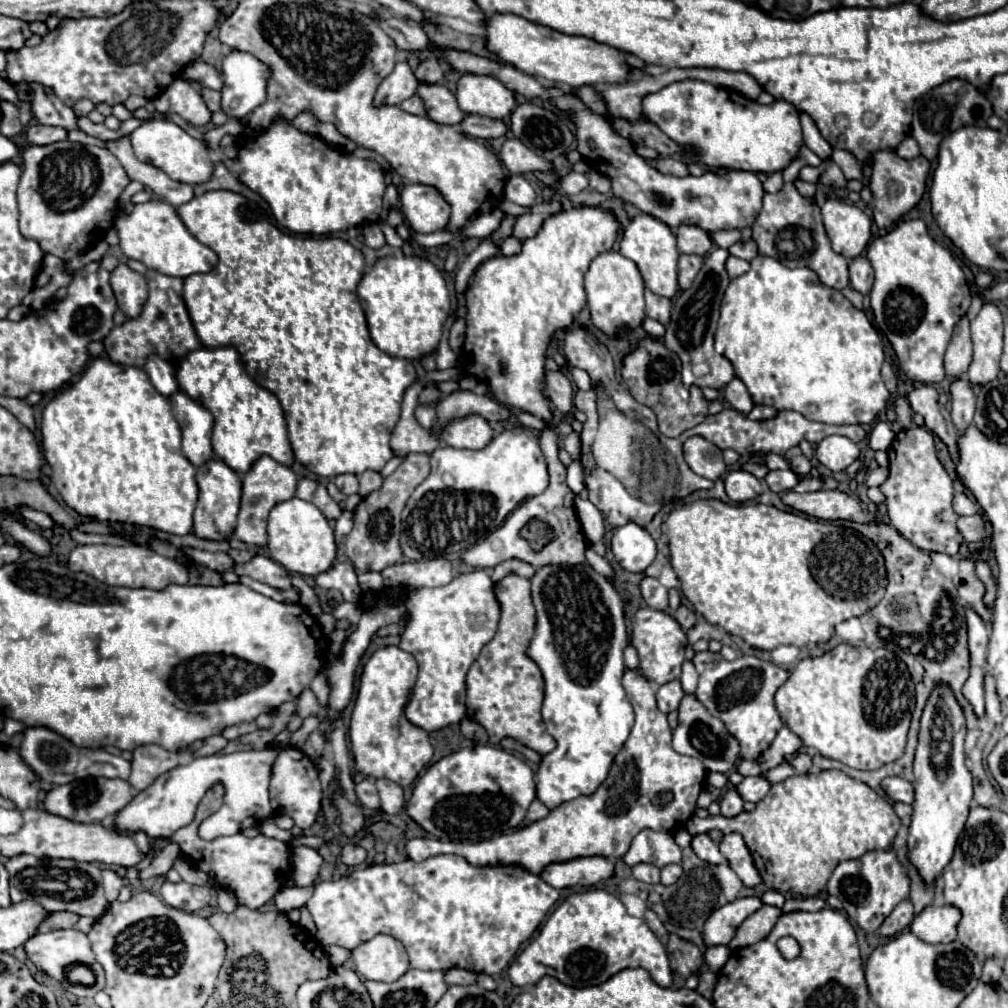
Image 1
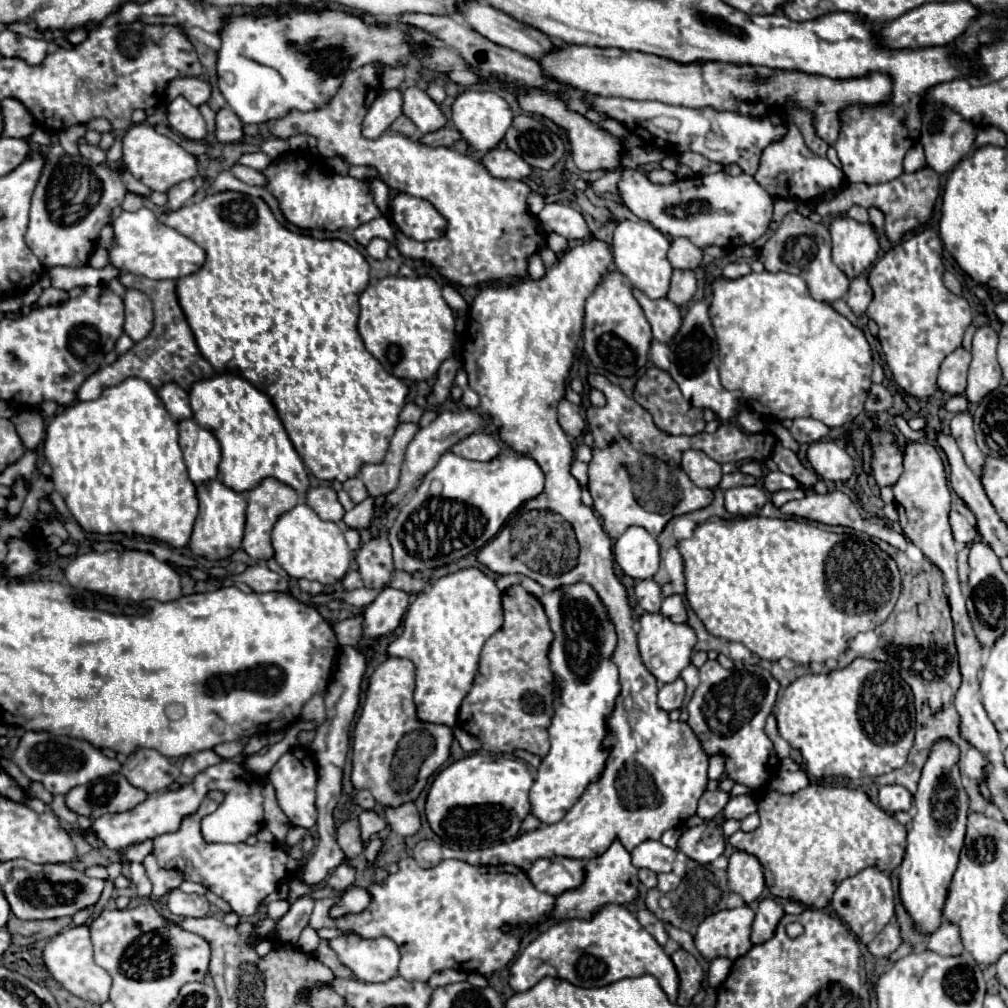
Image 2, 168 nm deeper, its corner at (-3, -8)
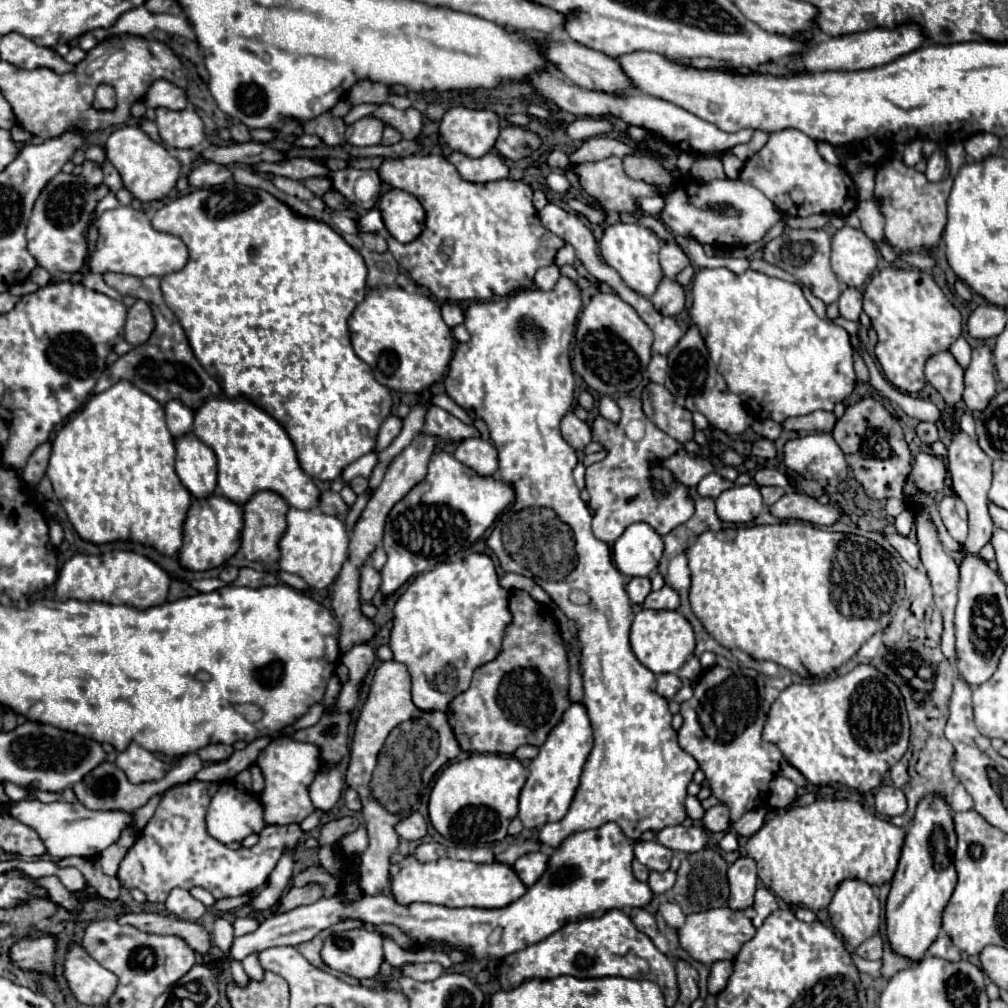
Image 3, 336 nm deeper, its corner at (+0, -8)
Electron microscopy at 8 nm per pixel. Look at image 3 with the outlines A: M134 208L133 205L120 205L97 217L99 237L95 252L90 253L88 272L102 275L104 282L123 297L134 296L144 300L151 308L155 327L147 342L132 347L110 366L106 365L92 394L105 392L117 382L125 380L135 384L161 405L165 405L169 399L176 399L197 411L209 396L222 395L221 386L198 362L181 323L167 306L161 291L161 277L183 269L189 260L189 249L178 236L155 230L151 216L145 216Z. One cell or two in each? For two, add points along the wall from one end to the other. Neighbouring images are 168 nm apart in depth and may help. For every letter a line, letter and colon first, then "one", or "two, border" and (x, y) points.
A: two, border (102, 275), (108, 272), (119, 272), (139, 277), (148, 275), (158, 275), (160, 277)

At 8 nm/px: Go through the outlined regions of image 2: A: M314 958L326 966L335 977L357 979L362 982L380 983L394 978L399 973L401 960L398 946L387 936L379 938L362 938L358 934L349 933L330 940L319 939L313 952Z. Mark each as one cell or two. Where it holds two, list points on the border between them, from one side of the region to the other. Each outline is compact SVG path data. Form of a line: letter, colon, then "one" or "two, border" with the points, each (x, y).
A: two, border (328, 940), (327, 944), (329, 947), (354, 977)

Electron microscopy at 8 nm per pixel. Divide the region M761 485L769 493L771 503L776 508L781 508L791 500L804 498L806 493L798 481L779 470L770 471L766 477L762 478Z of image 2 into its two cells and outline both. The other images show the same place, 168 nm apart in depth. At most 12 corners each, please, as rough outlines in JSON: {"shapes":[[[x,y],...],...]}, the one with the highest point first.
{"shapes":[[[770,471],[761,485],[770,496],[801,488],[792,476]],[[779,490],[771,494],[771,503],[781,508],[786,502],[804,498],[806,490]]]}

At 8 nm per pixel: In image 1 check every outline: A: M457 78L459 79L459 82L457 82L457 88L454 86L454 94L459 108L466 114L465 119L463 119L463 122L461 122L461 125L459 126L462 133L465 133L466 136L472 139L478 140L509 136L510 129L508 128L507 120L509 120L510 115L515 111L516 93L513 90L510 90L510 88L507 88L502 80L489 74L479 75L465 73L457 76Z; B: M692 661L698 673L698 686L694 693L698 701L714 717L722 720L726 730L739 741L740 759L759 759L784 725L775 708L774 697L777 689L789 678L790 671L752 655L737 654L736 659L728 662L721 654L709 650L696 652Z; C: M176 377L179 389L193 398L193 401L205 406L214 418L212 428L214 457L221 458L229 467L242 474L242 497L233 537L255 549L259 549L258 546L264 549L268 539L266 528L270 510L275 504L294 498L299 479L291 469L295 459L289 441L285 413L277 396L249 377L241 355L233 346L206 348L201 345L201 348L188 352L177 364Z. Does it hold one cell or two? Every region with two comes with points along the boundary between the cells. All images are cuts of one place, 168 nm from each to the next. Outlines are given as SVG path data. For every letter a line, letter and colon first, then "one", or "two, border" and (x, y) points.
A: two, border (466, 115), (476, 113), (506, 120)
B: one
C: two, border (290, 467), (275, 460), (270, 455), (263, 454), (243, 475)

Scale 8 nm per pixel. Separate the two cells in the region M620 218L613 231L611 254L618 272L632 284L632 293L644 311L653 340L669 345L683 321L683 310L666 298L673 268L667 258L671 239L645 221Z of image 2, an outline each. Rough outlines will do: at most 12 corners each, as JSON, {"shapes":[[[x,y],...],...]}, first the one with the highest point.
{"shapes":[[[615,223],[612,264],[652,300],[666,298],[671,239],[650,223]],[[632,293],[644,311],[653,340],[669,345],[683,310],[667,298]]]}

